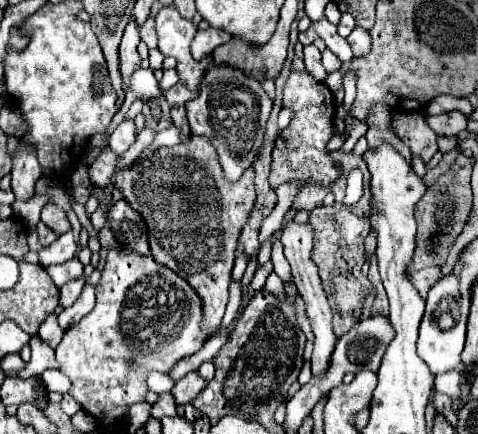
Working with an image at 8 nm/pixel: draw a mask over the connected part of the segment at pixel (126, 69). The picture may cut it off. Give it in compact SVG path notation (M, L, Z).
M131 18L129 24L127 24L127 28L125 28L121 46L119 46L119 62L121 62L119 68L121 68L121 76L123 76L123 86L127 86L129 76L141 64L141 56L137 52L137 44L139 42L141 42L141 38L139 38L139 26L137 26L135 18Z

